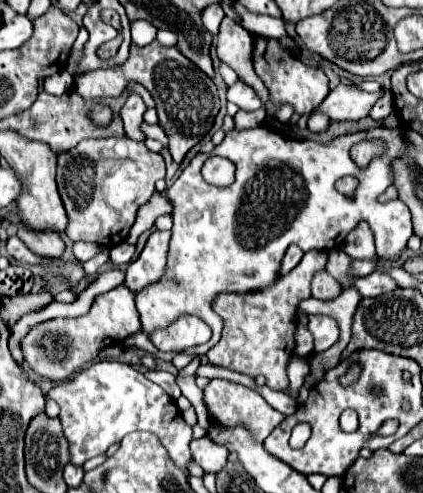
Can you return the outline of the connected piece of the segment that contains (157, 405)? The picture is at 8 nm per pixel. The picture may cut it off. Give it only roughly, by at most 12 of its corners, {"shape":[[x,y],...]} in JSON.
{"shape":[[97,361],[47,397],[70,462],[131,431],[159,437],[189,473],[191,427],[131,365]]}

